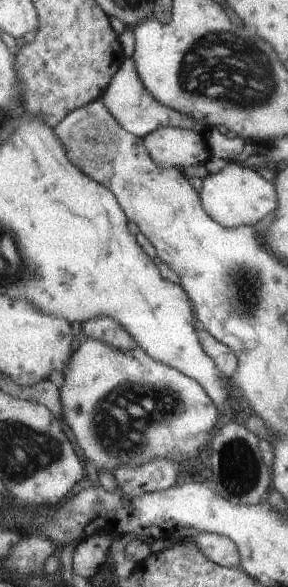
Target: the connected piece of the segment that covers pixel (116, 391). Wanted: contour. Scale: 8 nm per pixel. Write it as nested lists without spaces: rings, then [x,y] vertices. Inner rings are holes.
[[[86,338],[72,353],[64,368],[64,384],[58,392],[64,412],[62,420],[70,441],[80,457],[84,461],[90,460],[97,471],[104,468],[112,473],[118,464],[142,466],[142,462],[154,458],[168,458],[174,462],[192,460],[198,456],[200,448],[208,446],[210,432],[221,416],[196,380],[166,366],[164,362],[156,362],[138,344],[132,350],[118,350],[98,338]],[[130,430],[148,430],[148,434],[134,434]]]

